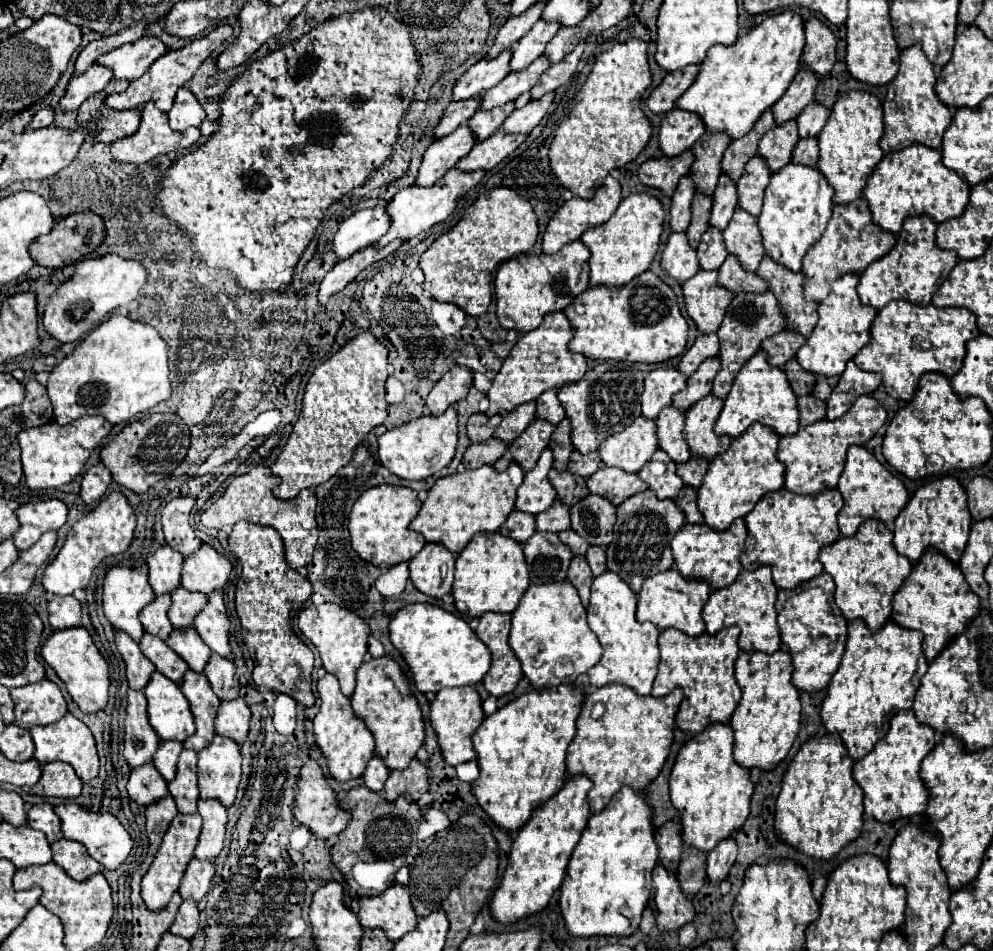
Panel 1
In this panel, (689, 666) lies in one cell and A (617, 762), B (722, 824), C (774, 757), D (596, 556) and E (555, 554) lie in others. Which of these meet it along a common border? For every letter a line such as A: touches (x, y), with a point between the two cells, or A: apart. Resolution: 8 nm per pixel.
A: touches (667, 695)
B: touches (708, 727)
C: touches (737, 686)
D: apart
E: apart

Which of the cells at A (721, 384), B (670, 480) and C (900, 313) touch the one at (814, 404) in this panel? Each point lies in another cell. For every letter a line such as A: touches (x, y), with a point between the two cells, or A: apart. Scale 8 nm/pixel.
A: apart
B: apart
C: apart

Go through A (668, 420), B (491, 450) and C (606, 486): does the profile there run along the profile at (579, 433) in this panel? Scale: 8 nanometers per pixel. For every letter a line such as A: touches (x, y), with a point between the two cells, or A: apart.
A: apart
B: apart
C: apart

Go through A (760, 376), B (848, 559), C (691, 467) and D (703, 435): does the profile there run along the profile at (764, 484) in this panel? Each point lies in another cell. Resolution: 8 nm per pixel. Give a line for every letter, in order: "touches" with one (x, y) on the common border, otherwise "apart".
A: touches (764, 427)
B: apart
C: touches (703, 475)
D: touches (722, 452)

